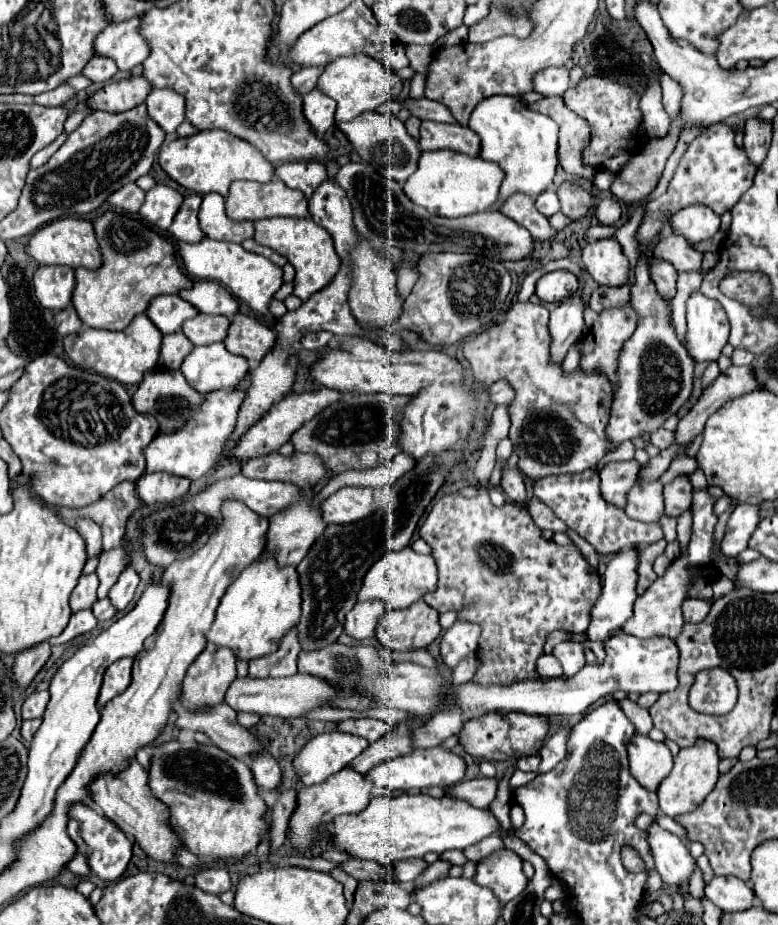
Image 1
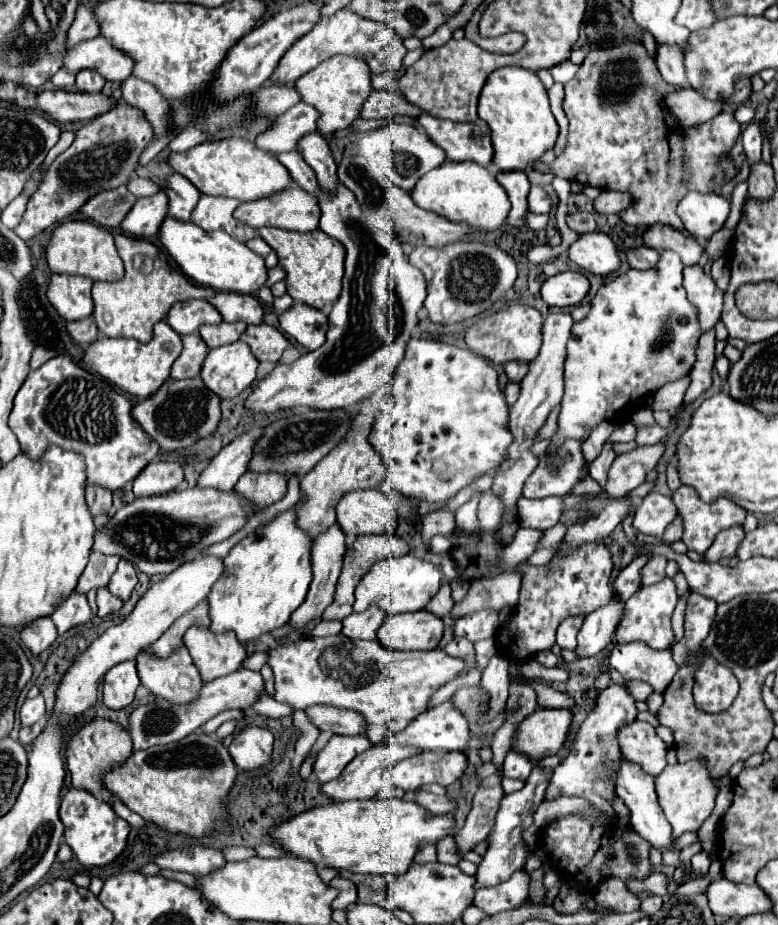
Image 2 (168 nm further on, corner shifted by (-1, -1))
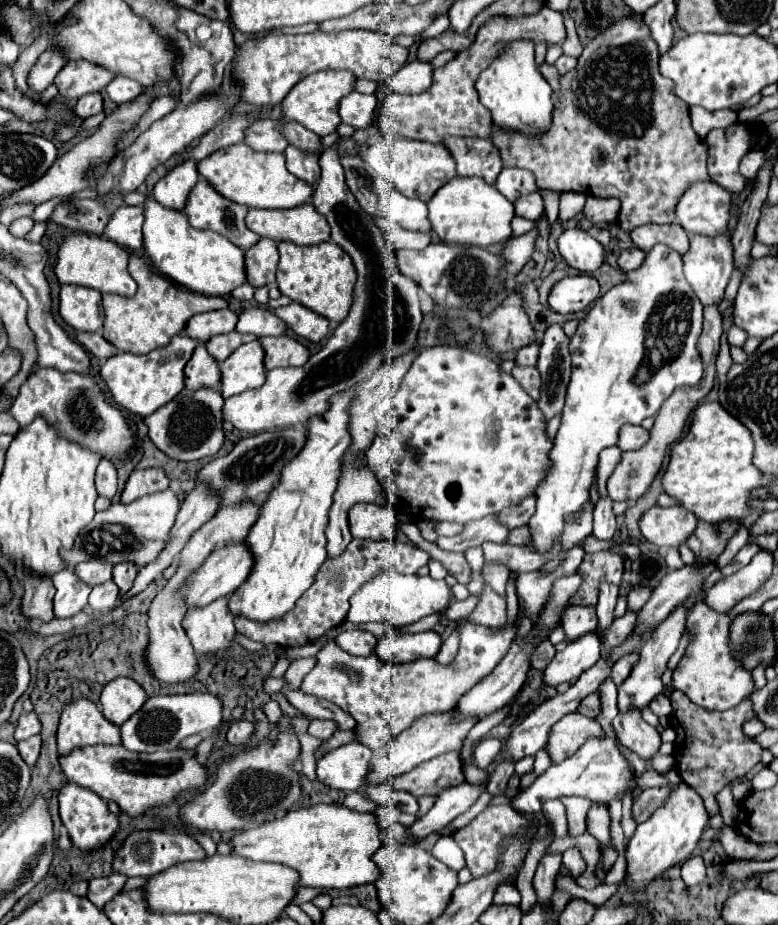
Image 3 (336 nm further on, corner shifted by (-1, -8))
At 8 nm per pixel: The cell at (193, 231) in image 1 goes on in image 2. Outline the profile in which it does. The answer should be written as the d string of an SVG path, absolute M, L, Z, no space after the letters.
M173 173L171 177L167 177L163 191L169 197L169 217L185 223L191 221L191 213L201 197L197 187L193 187L185 177Z

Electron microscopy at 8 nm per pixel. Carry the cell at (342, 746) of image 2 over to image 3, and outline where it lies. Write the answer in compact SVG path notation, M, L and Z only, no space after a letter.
M351 742L325 752L317 760L317 778L329 788L357 792L365 786L371 770L371 750L361 742Z

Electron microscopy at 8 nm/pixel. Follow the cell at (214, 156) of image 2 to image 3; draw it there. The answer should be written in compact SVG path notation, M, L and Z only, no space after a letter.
M243 142L217 150L213 156L201 160L197 168L219 194L249 208L293 208L309 202L313 196L313 186L305 184L305 180L297 180L297 176L285 168L283 152L255 152Z

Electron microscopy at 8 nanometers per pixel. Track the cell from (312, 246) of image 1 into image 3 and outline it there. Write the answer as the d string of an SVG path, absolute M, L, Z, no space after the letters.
M277 242L277 248L279 248L279 266L277 266L277 286L281 290L281 294L289 296L291 300L311 308L313 312L325 316L327 320L335 320L335 322L341 322L347 314L349 314L349 308L353 304L353 286L355 286L355 280L357 280L357 272L355 272L355 266L351 262L351 256L337 244L333 242L321 242L317 246L297 246L293 242Z

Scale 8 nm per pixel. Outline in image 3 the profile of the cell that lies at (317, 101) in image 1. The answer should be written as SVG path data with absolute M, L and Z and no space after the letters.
M271 118L253 122L245 130L243 142L253 150L263 150L263 152L283 152L287 148L287 140L277 130L277 120L271 120Z

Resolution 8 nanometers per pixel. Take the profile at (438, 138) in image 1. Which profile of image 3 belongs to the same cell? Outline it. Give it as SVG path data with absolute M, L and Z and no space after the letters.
M447 136L445 148L455 158L459 176L479 176L487 184L495 184L503 166L499 152L491 140Z

